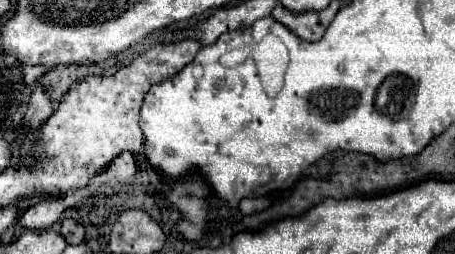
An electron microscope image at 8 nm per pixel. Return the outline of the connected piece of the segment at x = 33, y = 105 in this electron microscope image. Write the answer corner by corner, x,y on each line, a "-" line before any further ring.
37,87
29,99
29,107
25,113
25,125
37,129
51,113
53,113
53,105
51,105
49,95
41,87

